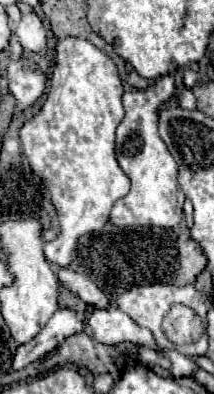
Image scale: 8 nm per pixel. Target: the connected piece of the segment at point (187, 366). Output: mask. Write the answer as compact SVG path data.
M163 351L165 357L169 357L169 361L173 363L173 377L189 377L197 367L197 363L177 351Z

